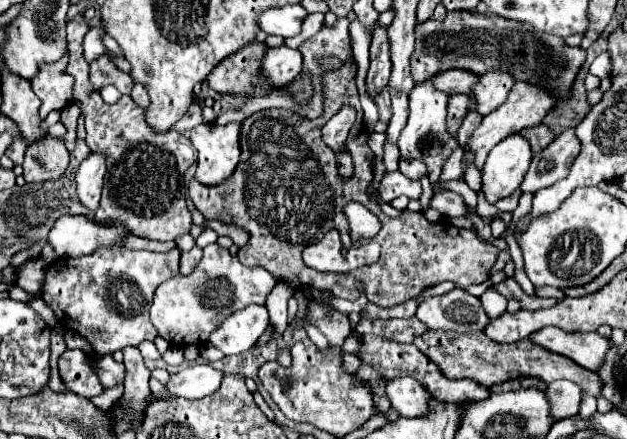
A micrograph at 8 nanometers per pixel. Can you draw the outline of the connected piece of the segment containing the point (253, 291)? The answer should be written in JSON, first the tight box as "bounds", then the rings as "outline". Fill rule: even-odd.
{"bounds":[150,243,276,345],"outline":[[[212,243],[204,249],[204,257],[198,267],[182,277],[176,275],[162,285],[158,285],[154,293],[154,303],[150,307],[150,317],[160,337],[164,337],[170,345],[192,345],[206,343],[210,333],[220,327],[226,315],[244,309],[246,305],[264,305],[268,293],[276,285],[274,277],[262,267],[246,267],[238,261],[238,257],[230,255],[228,249]]]}

